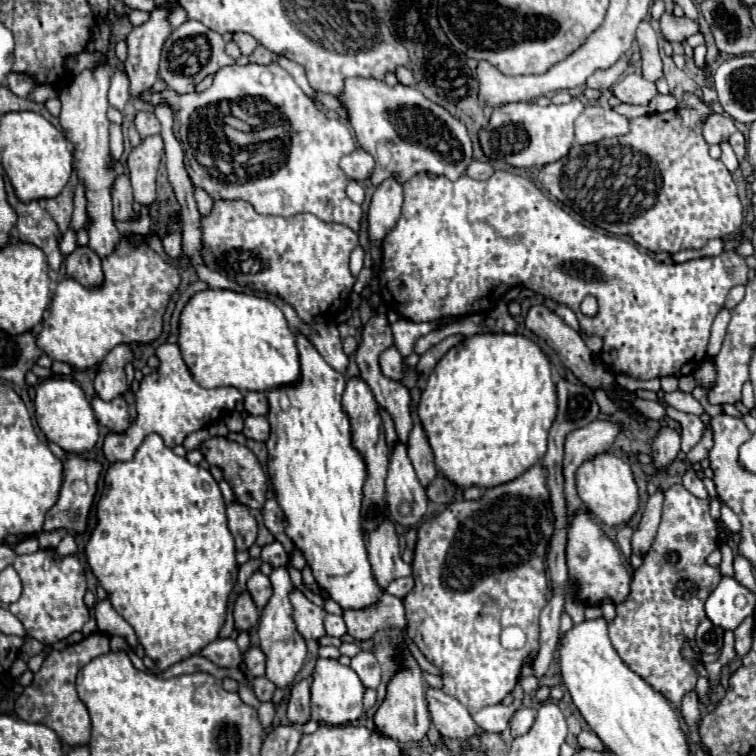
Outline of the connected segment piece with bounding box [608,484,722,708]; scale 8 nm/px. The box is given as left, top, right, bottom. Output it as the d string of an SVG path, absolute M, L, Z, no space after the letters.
M674 484L664 490L664 506L662 506L662 522L658 526L654 546L644 554L644 562L634 570L630 582L630 594L624 602L616 604L616 618L608 624L608 636L618 652L618 656L626 662L626 666L644 678L654 690L664 694L668 702L676 708L682 704L682 698L696 688L698 680L698 662L690 662L684 658L682 650L692 648L696 652L696 660L700 660L702 652L696 646L696 628L706 618L704 614L704 598L710 590L722 580L722 574L716 566L706 564L706 556L718 548L716 524L710 516L710 502L692 496L682 484Z

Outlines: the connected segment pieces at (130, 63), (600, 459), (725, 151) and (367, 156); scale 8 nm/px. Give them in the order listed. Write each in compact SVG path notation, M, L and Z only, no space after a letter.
M156 8L146 24L132 28L128 34L128 58L124 62L124 68L130 78L132 100L138 100L140 94L150 90L158 80L160 52L170 32L172 28L168 24L166 10Z
M604 452L584 462L584 466L580 466L580 470L576 472L576 486L586 510L608 526L624 526L638 512L640 496L634 474L626 462L622 462L618 456L610 452Z
M722 140L722 142L720 142L720 148L722 148L720 160L724 162L724 166L726 166L730 172L734 172L734 170L738 168L738 160L736 160L736 156L734 156L734 152L732 152L732 146L728 144L728 140Z
M358 146L354 152L346 154L342 160L340 160L340 168L344 168L346 176L356 180L356 182L362 182L366 178L370 178L372 170L374 170L374 158L370 152L366 152L362 146Z

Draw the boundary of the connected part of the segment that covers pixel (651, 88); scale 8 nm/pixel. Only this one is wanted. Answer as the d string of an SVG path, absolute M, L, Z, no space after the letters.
M626 74L616 86L614 86L614 96L620 98L624 104L640 104L648 106L650 100L658 94L656 84L646 80L642 74Z

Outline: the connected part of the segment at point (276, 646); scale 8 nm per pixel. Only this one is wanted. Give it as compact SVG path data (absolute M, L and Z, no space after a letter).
M288 566L274 568L274 572L270 574L270 582L272 582L274 594L272 594L270 602L262 608L260 624L258 624L258 638L260 638L260 648L264 650L264 654L268 658L266 678L272 678L272 682L276 686L286 688L294 680L294 676L300 672L300 668L302 668L302 664L306 660L306 642L300 636L300 632L296 630L296 624L292 620L294 606L290 602L290 594L294 592L296 586L290 580Z

